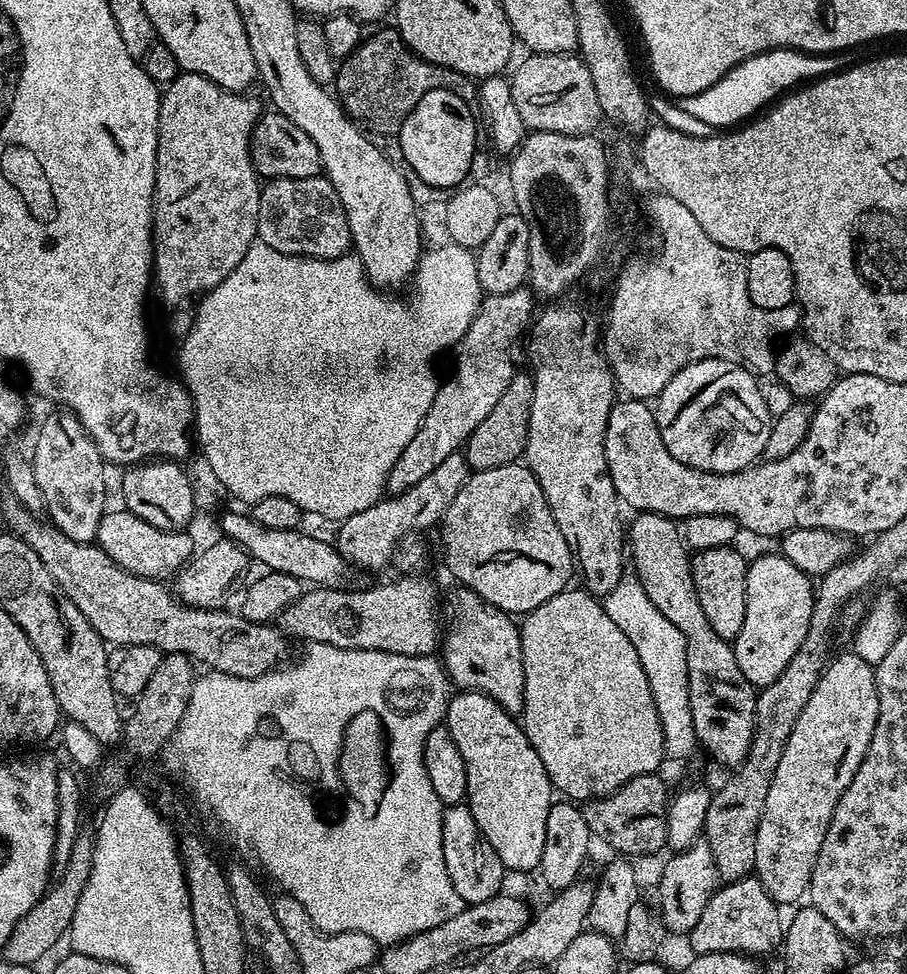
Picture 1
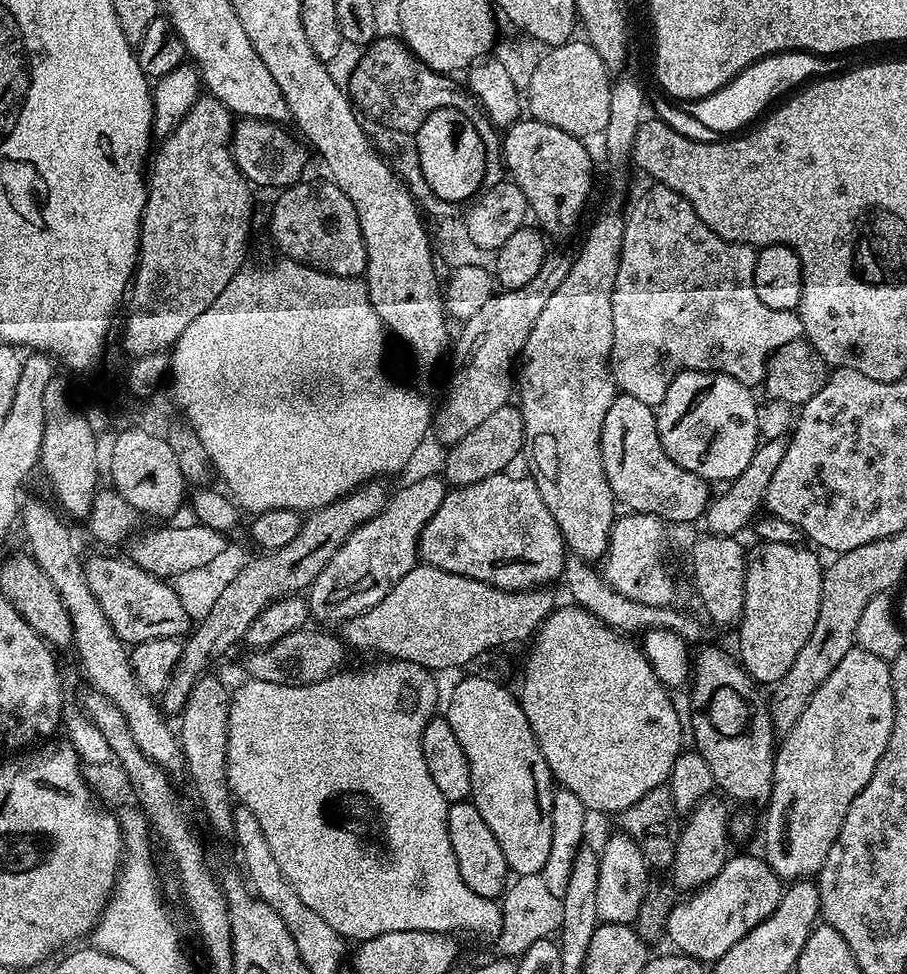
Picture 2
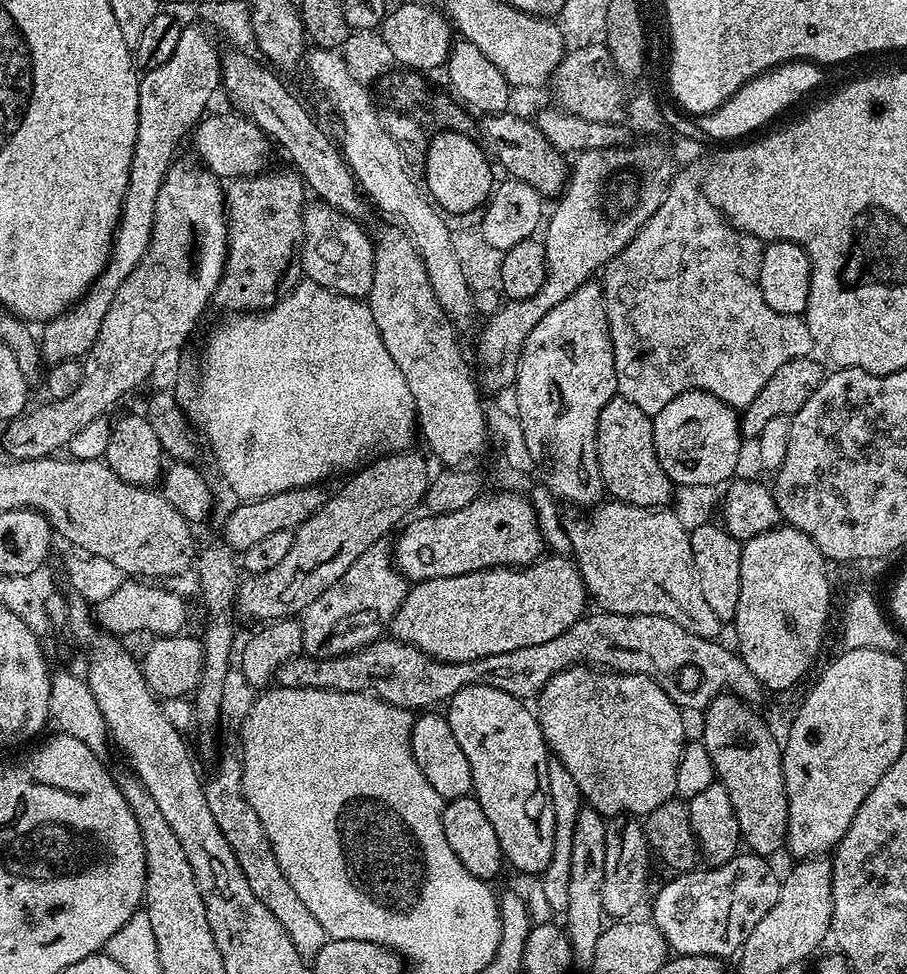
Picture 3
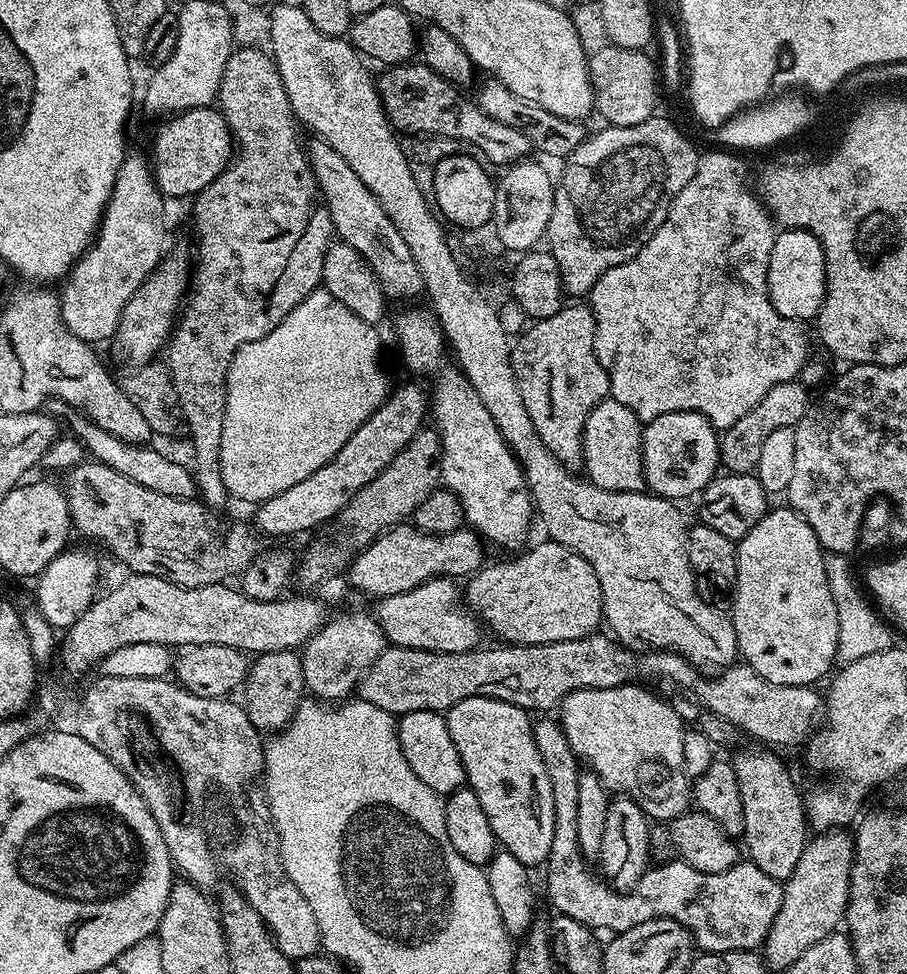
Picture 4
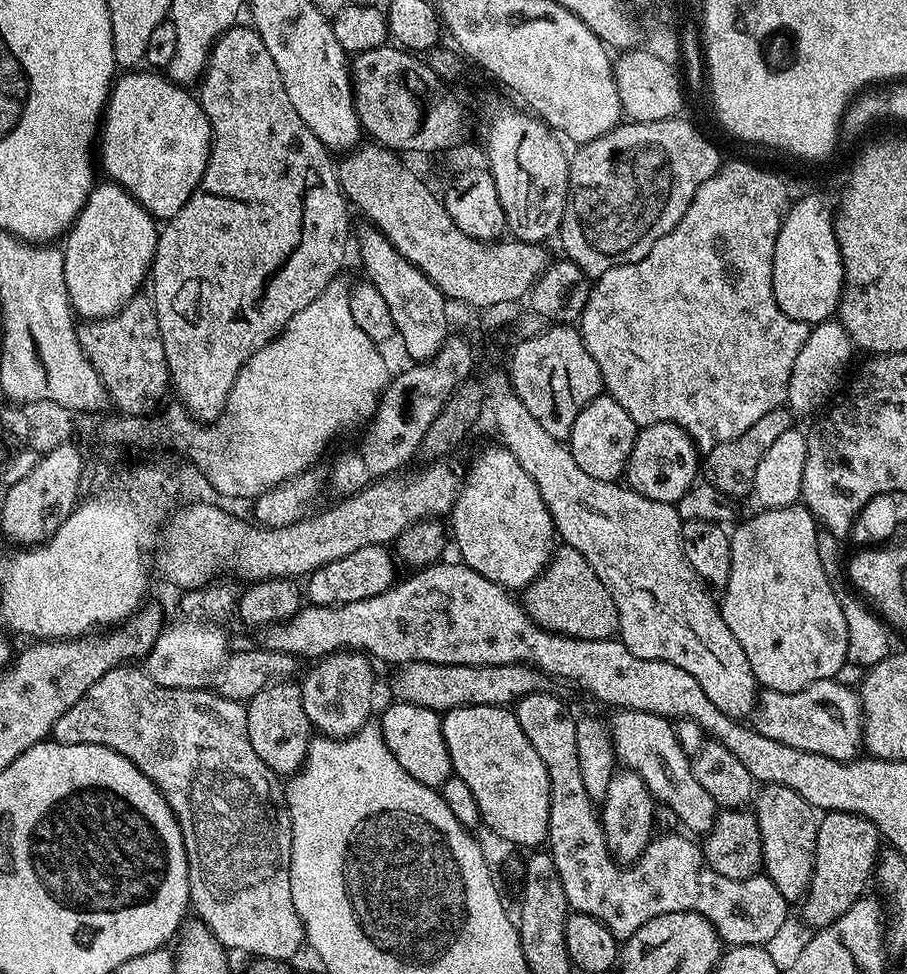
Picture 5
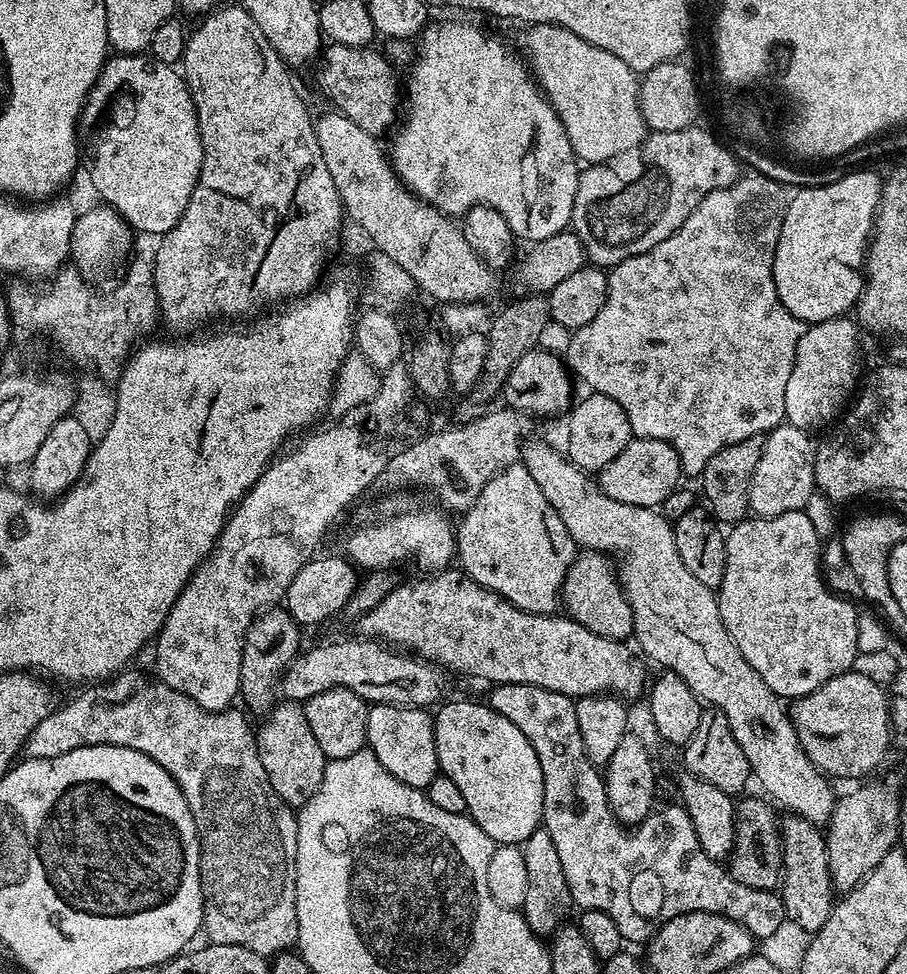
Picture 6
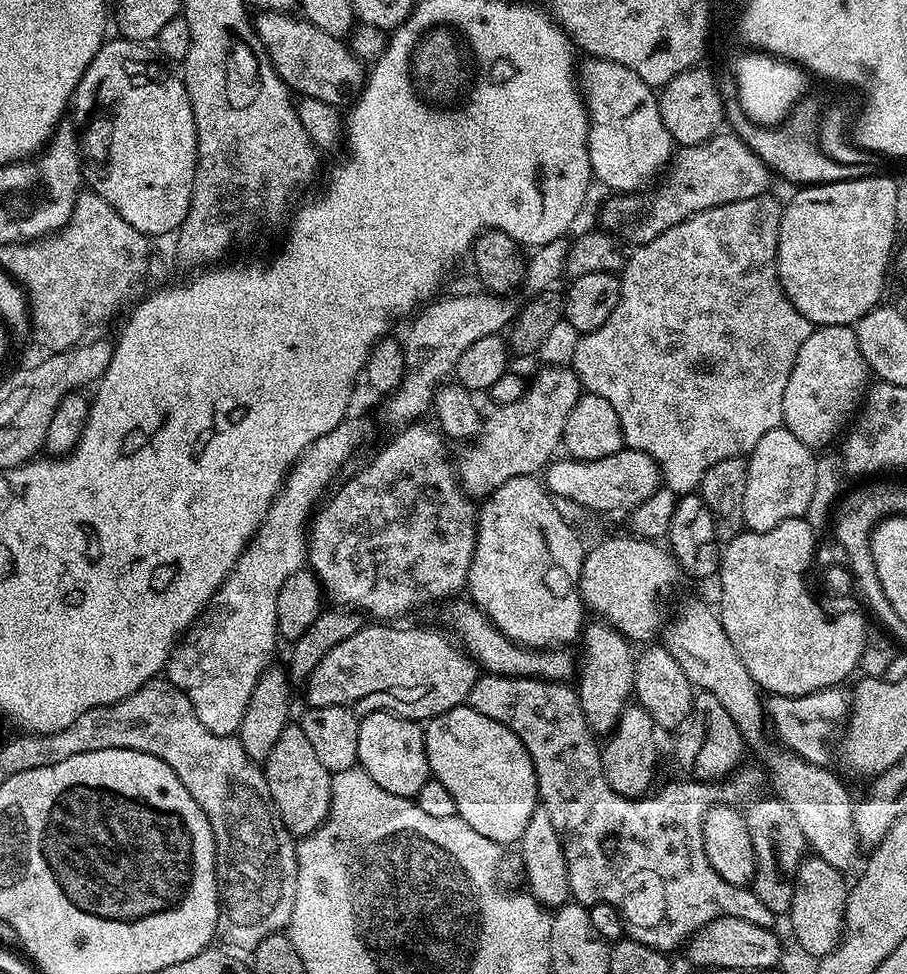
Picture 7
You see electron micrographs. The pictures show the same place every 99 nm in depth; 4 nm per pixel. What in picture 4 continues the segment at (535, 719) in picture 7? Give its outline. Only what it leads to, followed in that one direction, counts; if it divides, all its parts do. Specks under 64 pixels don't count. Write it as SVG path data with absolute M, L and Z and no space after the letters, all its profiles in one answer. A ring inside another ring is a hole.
M540 718L533 723L532 733L534 734L534 742L538 746L538 754L542 754L542 762L546 762L546 774L550 778L550 794L554 794L554 842L550 842L550 854L546 861L546 869L548 868L548 900L556 907L555 911L559 915L566 918L574 918L574 922L582 922L590 930L601 930L600 928L609 928L609 933L615 934L617 932L625 932L634 926L638 926L647 920L676 920L683 928L687 928L692 933L692 939L695 947L701 953L706 952L750 952L759 949L763 945L764 940L770 934L770 926L774 926L774 918L778 918L778 910L784 901L784 889L781 881L770 878L770 874L762 874L762 870L758 870L758 866L754 866L750 862L741 862L733 866L728 872L722 874L702 874L698 870L694 870L694 866L685 864L679 858L672 858L669 864L660 864L657 866L649 867L645 872L644 877L636 883L636 887L631 892L627 893L626 900L628 900L628 912L616 912L616 907L619 906L621 897L608 885L607 880L601 878L595 871L591 872L589 861L584 859L582 850L578 850L578 830L576 823L578 822L578 778L582 771L581 765L576 759L574 750L570 750L570 742L566 742L566 734L562 730L559 719L552 718L552 720L544 720L548 718Z

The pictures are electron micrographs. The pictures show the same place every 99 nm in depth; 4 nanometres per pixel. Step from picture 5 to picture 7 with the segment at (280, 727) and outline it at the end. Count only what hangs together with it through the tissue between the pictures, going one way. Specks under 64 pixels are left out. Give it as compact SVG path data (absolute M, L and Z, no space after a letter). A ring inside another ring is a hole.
M290 722L282 730L278 742L274 742L274 750L270 750L268 757L262 761L266 786L270 786L270 798L286 826L286 830L294 838L303 838L318 830L328 818L330 802L332 801L333 773L322 766L322 762L314 755L314 746L310 746L310 738L300 728L299 723Z

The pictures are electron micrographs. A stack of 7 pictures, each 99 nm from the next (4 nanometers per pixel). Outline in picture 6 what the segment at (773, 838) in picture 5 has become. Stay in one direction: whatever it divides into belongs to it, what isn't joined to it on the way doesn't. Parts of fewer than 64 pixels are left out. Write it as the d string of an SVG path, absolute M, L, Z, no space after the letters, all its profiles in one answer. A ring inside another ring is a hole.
M788 814L779 821L780 841L782 842L782 862L784 874L780 877L778 895L784 903L784 915L814 934L830 918L834 903L834 889L830 862L826 854L825 833L806 818Z

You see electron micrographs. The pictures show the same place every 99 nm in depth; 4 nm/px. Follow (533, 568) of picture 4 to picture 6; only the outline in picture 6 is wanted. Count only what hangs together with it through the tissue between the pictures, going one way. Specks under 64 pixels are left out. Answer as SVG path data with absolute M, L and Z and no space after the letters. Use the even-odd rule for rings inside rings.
M584 550L577 555L564 579L562 608L572 619L586 626L586 630L602 638L624 642L632 636L632 611L608 560L609 557L603 552Z

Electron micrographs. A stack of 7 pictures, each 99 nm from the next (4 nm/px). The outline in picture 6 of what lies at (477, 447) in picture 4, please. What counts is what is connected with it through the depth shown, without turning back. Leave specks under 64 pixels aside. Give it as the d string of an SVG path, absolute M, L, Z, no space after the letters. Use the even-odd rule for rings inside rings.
M523 463L503 468L497 476L490 478L482 494L478 494L478 502L474 502L474 506L470 506L470 510L463 513L459 520L455 525L456 554L459 567L471 580L506 598L506 602L523 612L552 614L557 611L562 600L564 579L578 555L578 545L572 541L566 526L562 526L562 518L558 518L554 506L546 502L546 494L538 490L538 482L530 478L530 470L526 470Z

